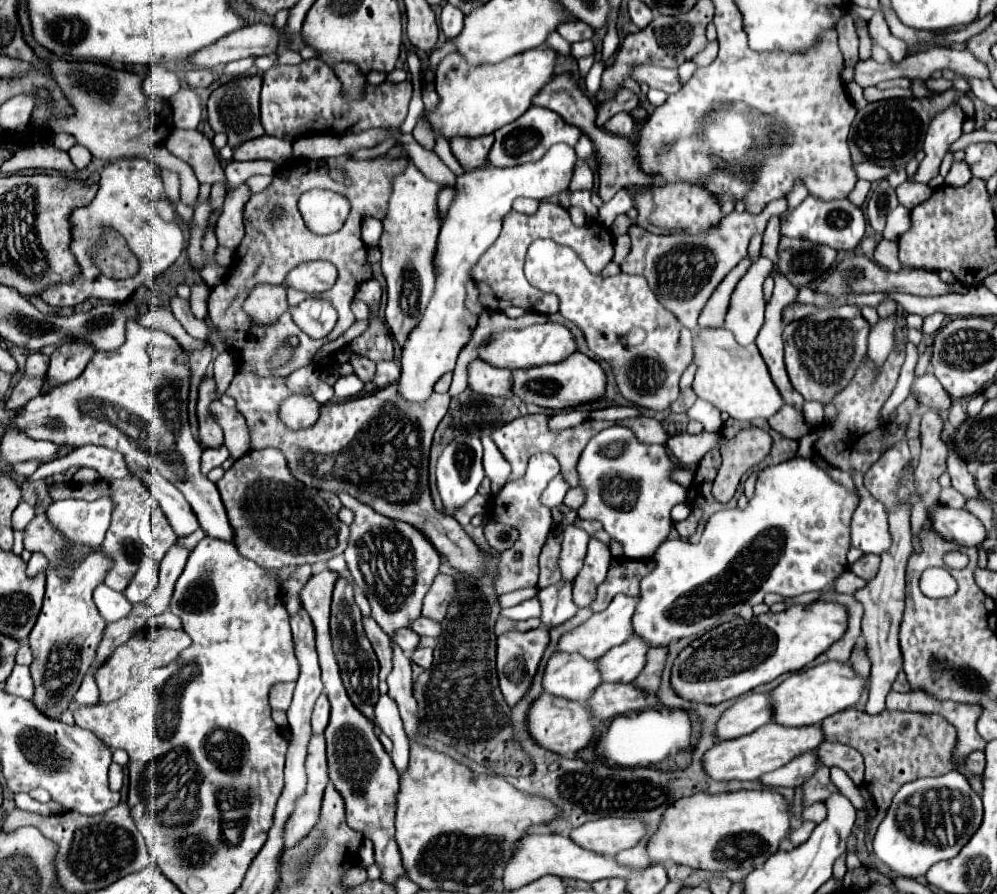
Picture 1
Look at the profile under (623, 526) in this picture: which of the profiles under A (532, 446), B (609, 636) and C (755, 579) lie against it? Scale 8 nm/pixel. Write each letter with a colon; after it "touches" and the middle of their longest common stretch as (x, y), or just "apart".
A: touches (580, 455)
B: apart
C: touches (659, 546)

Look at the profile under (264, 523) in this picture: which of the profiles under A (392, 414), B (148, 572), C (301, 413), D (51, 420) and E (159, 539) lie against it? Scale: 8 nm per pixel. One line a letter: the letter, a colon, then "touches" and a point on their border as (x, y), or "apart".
A: touches (288, 467)
B: apart
C: apart
D: touches (225, 511)
E: apart

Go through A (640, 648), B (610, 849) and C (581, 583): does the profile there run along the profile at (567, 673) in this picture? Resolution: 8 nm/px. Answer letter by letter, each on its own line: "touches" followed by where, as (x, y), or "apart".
A: touches (599, 671)
B: apart
C: apart

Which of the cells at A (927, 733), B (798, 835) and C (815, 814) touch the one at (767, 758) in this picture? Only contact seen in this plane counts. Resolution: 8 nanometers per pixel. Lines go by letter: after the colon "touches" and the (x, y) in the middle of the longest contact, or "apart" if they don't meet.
A: touches (822, 732)
B: apart
C: apart

